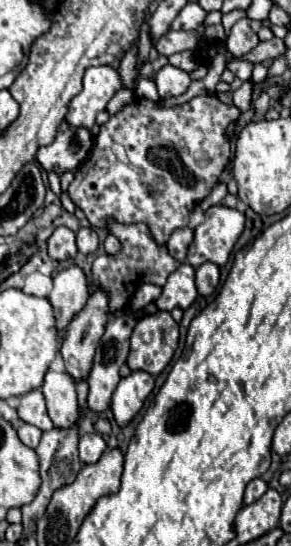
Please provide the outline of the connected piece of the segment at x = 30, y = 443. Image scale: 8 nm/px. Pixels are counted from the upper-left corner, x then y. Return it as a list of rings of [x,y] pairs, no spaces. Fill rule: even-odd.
[[[25,423],[25,425],[21,425],[21,427],[17,429],[17,433],[19,433],[19,439],[21,439],[27,447],[35,449],[35,447],[39,445],[39,439],[41,439],[41,433],[43,433],[43,431],[39,431],[37,427]]]

